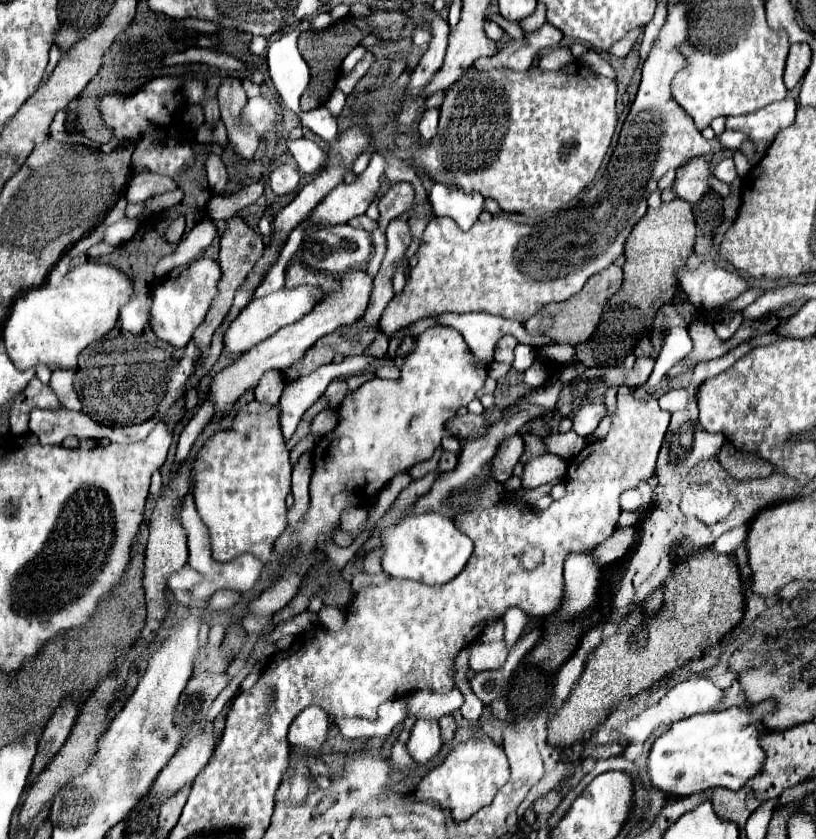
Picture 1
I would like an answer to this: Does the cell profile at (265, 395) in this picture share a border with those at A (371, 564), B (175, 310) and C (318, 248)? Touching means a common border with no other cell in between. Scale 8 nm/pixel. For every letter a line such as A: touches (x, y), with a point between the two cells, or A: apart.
A: apart
B: apart
C: apart

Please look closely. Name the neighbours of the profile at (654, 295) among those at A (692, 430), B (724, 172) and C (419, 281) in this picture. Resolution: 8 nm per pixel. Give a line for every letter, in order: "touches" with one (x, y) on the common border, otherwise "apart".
A: apart
B: apart
C: touches (631, 230)

